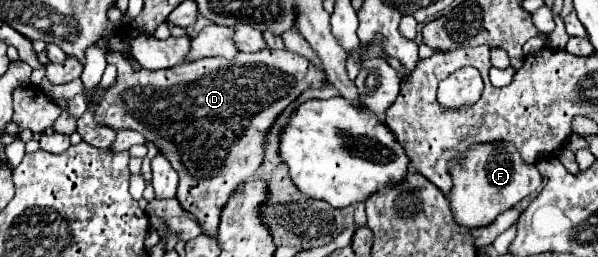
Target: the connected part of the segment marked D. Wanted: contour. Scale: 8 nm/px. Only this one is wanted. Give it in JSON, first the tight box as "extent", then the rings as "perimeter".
{"extent":[96,33,328,237],"perimeter":[[[118,33],[114,37],[104,37],[98,45],[106,47],[108,61],[118,67],[118,83],[106,91],[96,109],[96,119],[112,129],[132,129],[142,133],[150,143],[154,143],[164,157],[172,163],[172,167],[180,175],[178,185],[178,201],[190,211],[202,231],[210,237],[218,233],[218,221],[224,203],[232,195],[232,191],[248,179],[254,179],[262,161],[266,135],[272,129],[278,115],[294,103],[306,89],[322,89],[328,83],[326,71],[312,65],[308,59],[290,53],[290,51],[270,51],[262,49],[256,53],[238,53],[234,59],[210,57],[198,59],[192,63],[176,65],[160,71],[132,71],[128,53],[128,35]]]}

